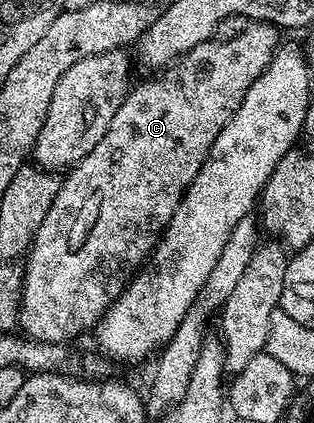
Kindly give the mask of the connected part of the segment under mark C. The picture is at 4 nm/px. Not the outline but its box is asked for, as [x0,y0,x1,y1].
[17,23,279,343]

